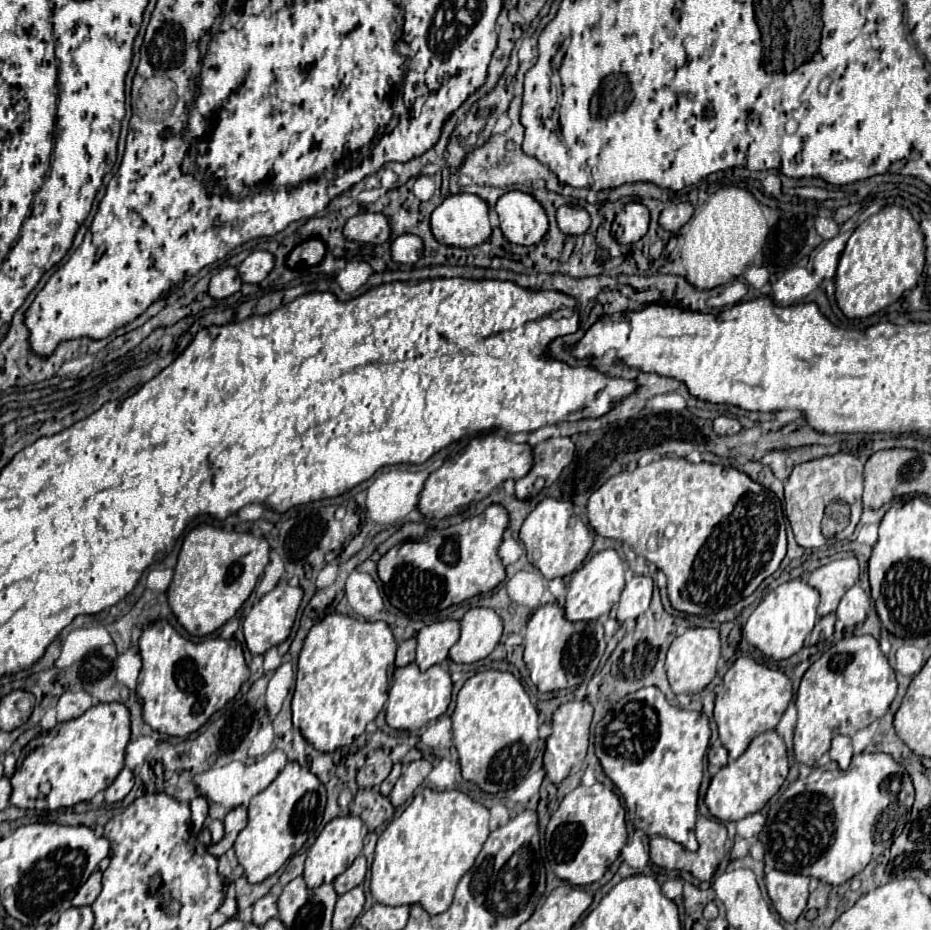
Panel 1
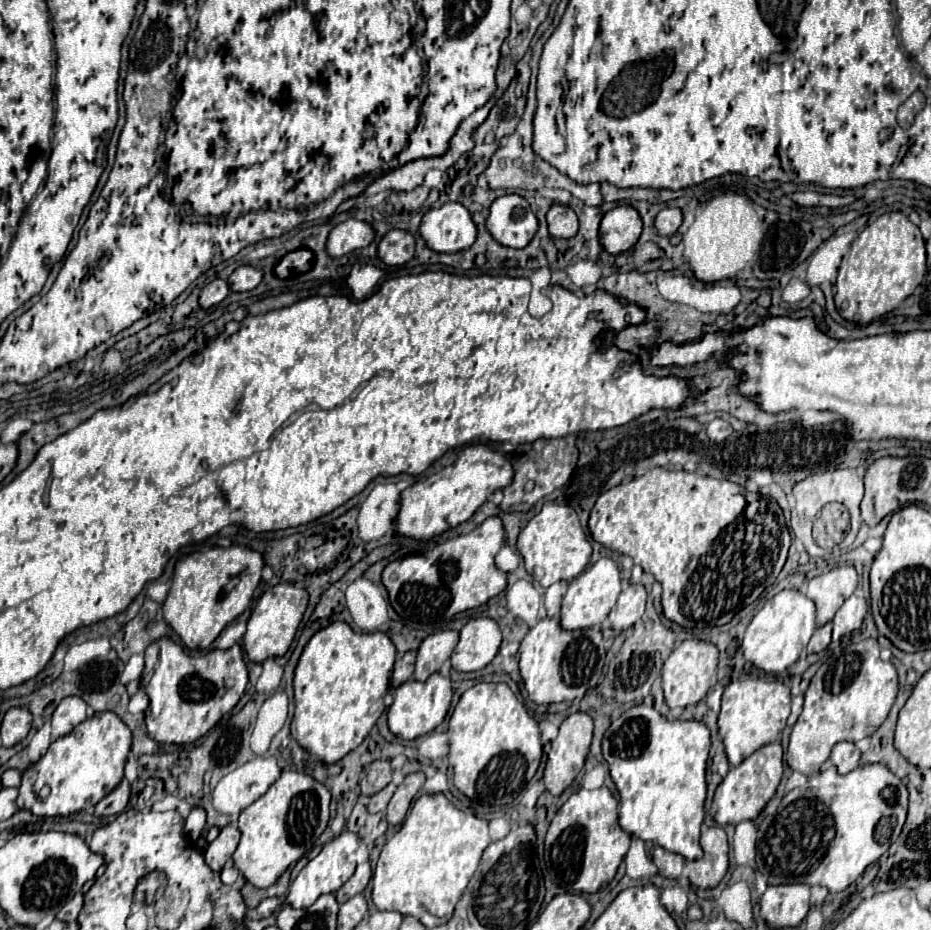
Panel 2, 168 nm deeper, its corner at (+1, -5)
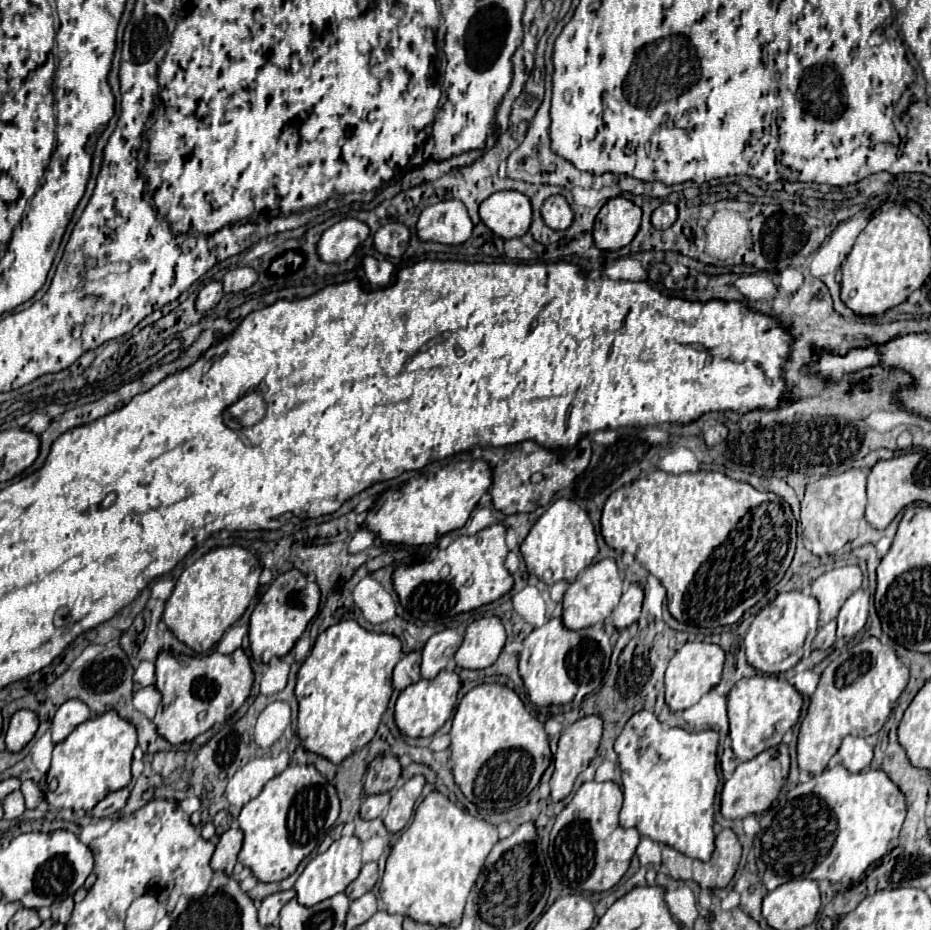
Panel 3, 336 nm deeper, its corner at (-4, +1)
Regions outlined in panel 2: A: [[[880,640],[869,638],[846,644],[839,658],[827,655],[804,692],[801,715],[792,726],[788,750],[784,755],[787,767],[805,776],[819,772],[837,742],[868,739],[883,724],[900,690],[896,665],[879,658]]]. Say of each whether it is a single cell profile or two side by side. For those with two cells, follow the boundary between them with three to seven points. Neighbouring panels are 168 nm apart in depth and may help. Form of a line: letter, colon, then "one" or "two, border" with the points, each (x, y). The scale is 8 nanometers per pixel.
A: one

